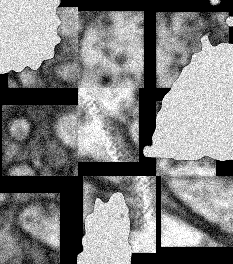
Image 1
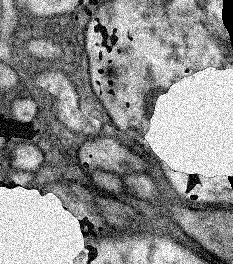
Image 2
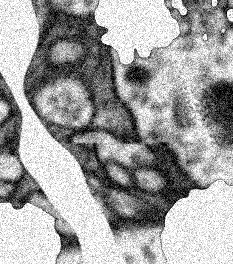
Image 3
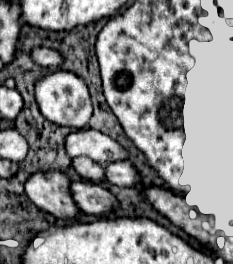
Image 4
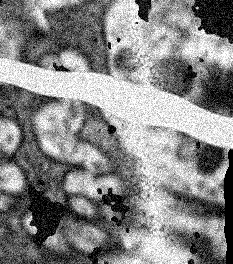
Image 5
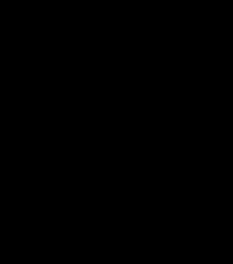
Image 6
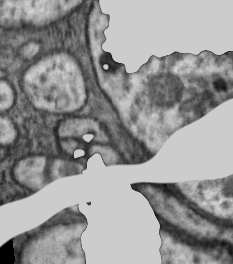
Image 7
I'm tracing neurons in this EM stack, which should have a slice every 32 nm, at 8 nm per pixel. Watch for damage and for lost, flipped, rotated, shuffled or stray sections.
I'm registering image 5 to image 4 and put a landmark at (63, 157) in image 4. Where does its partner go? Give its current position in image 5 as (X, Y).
(61, 196)

